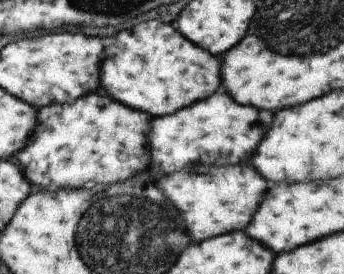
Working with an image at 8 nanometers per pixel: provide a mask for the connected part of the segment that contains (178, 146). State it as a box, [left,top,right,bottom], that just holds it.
[150,92,274,172]

